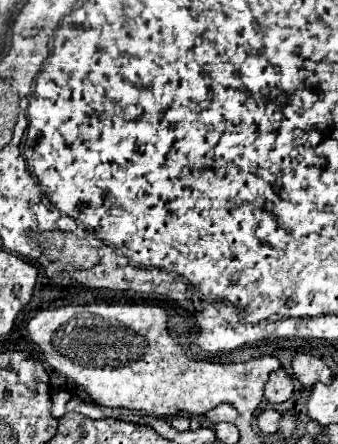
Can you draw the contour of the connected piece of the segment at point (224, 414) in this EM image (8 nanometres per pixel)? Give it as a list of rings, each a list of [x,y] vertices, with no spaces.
[[[218,404],[214,410],[210,410],[206,414],[206,420],[216,424],[216,422],[236,422],[238,418],[238,412],[234,406],[228,406],[228,404]]]

